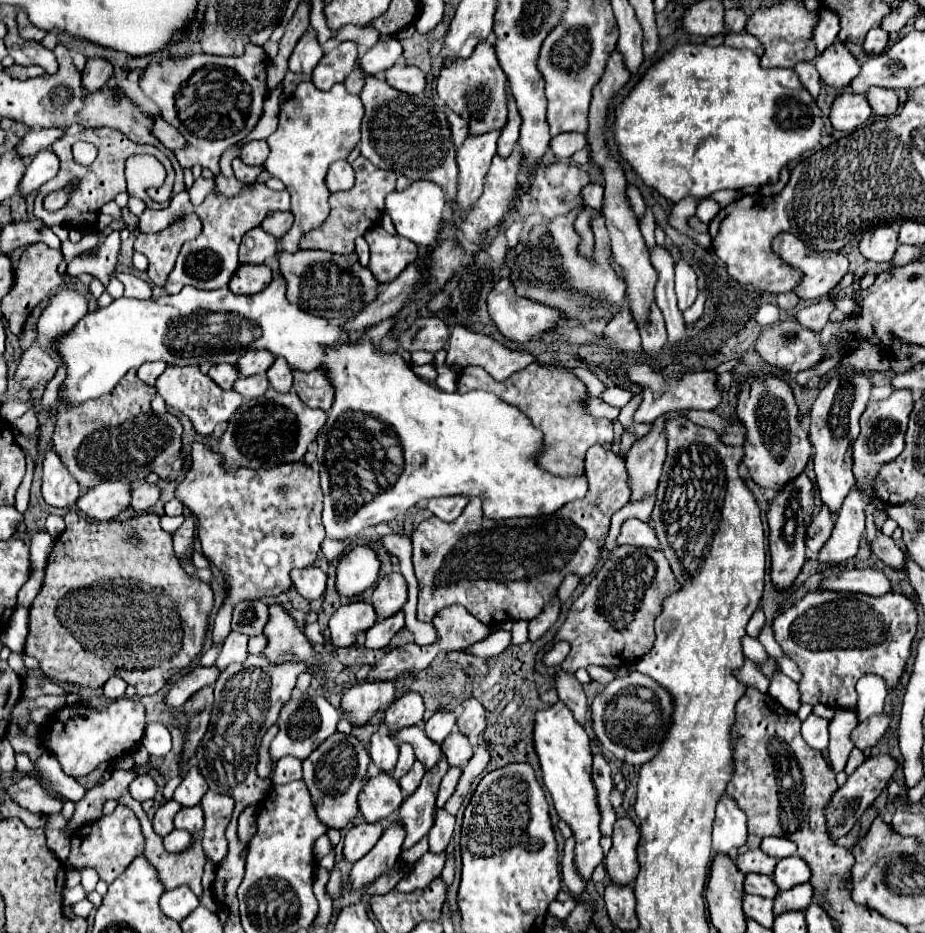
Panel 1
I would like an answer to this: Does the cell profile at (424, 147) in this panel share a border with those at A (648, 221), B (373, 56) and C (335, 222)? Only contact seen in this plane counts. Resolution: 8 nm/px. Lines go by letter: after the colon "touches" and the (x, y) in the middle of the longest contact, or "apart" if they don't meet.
A: apart
B: touches (368, 73)
C: touches (376, 166)

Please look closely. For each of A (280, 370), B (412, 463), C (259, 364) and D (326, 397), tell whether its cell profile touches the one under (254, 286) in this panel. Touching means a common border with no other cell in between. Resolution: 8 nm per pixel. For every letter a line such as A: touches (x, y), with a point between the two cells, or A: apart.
A: apart
B: touches (251, 293)
C: apart
D: apart

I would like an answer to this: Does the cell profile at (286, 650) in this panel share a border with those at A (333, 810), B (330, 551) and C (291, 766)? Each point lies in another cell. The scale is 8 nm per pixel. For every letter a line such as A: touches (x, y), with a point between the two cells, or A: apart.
A: apart
B: apart
C: apart

